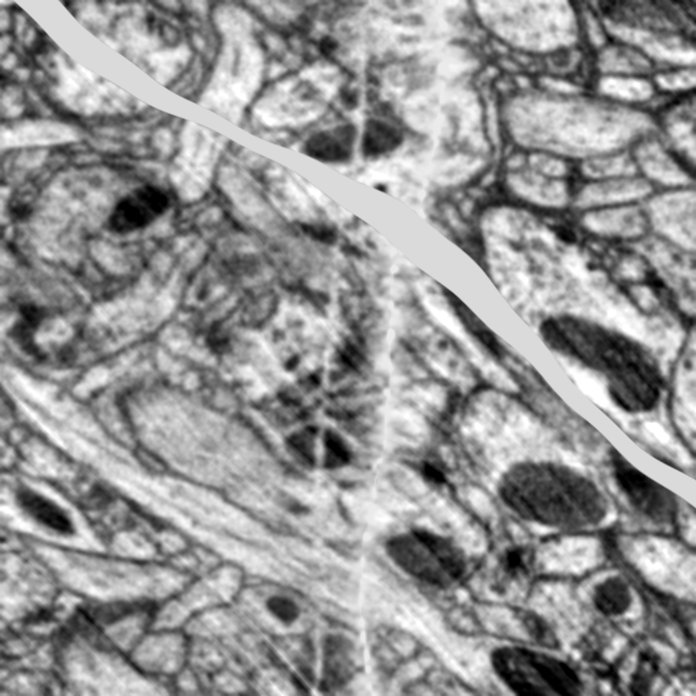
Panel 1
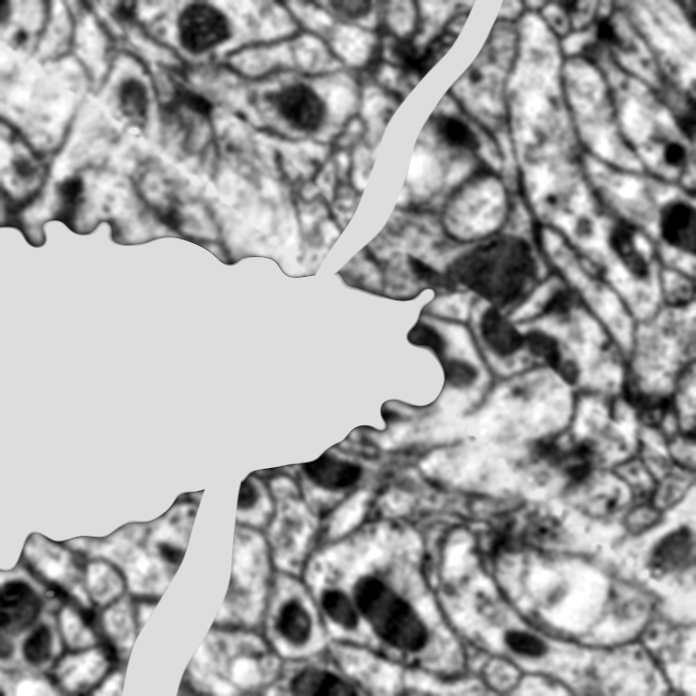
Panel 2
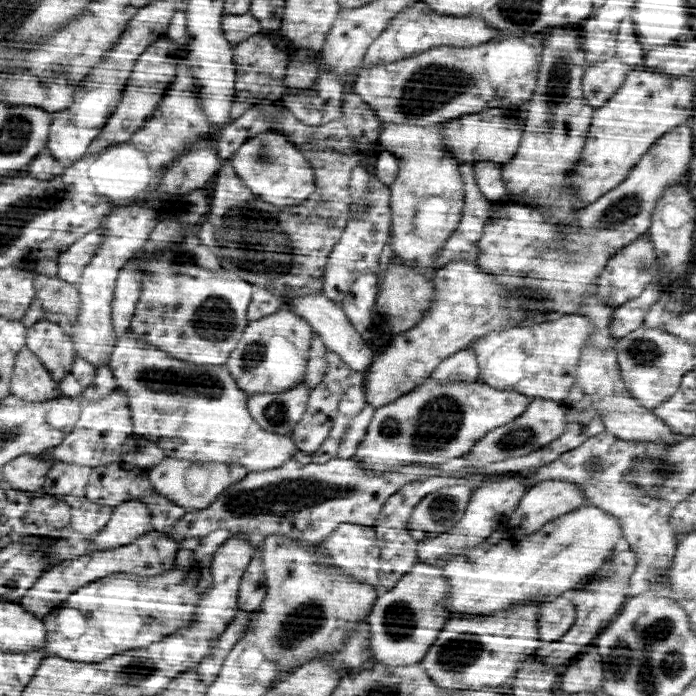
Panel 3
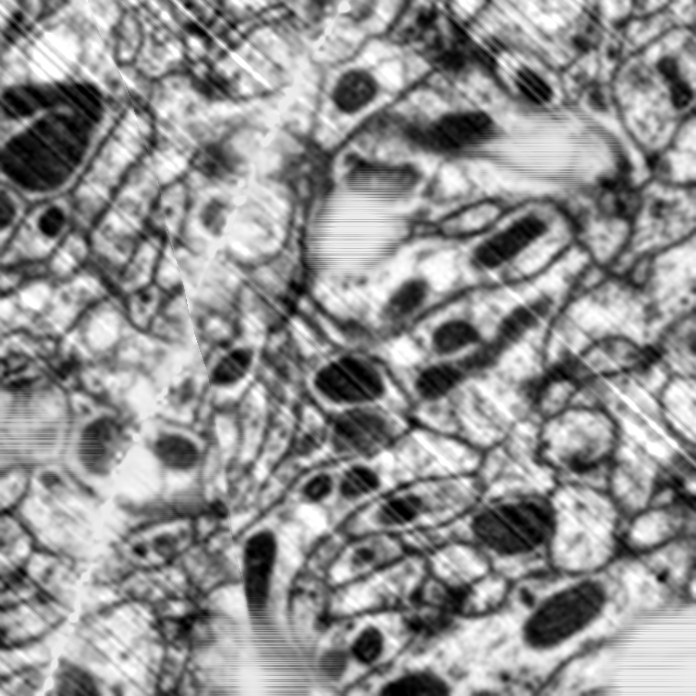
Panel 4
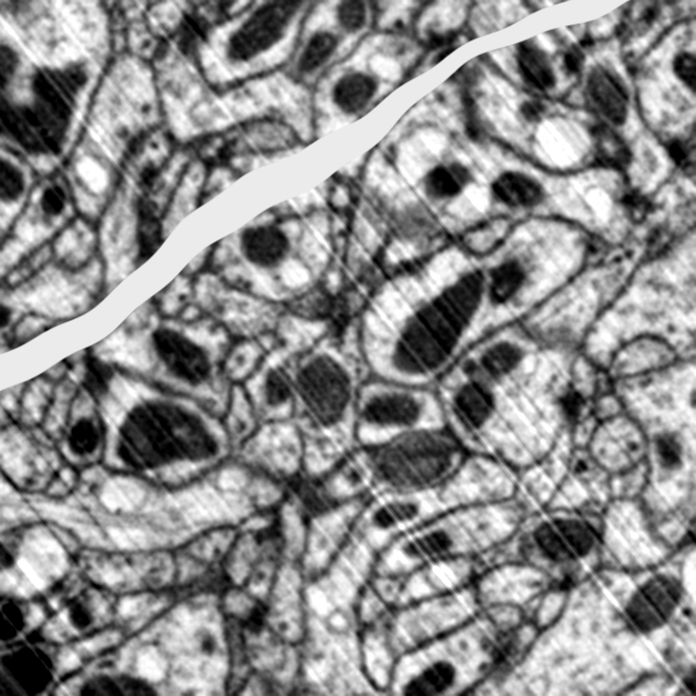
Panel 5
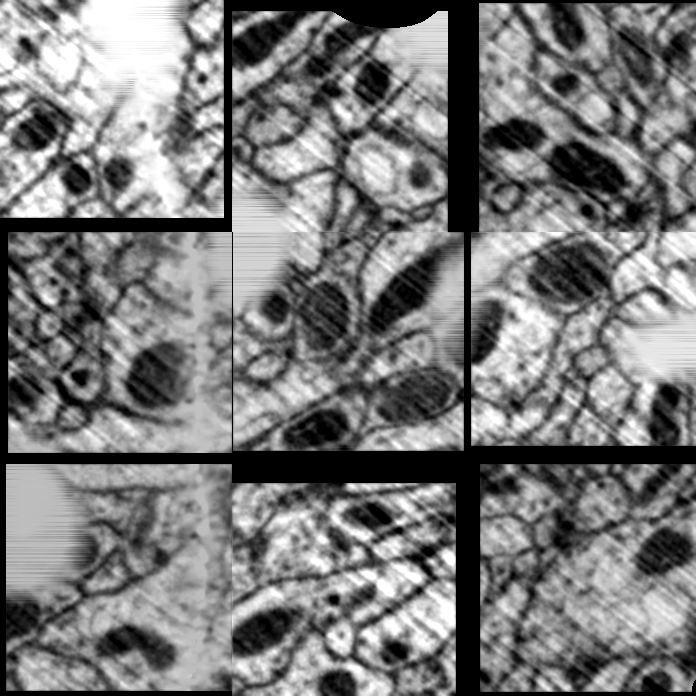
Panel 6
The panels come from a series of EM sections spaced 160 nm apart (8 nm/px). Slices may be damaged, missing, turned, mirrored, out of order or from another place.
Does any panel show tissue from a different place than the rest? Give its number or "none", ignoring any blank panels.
1

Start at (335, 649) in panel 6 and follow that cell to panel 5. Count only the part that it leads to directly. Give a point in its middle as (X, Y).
(378, 658)

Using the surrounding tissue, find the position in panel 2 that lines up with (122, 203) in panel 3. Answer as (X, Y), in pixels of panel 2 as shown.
(615, 233)

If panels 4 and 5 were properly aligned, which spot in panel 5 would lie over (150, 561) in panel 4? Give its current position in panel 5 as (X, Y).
(194, 565)

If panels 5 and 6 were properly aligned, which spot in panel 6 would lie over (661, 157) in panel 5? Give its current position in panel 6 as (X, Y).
(689, 136)

